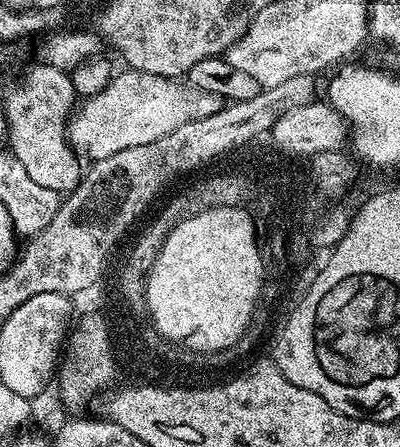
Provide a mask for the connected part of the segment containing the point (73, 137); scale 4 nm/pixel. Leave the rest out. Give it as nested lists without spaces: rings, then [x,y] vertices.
[[[122,70],[119,76],[118,74],[119,72],[111,75],[107,85],[99,93],[85,97],[68,121],[68,139],[79,157],[86,159],[87,156],[87,161],[93,162],[132,146],[144,146],[145,143],[155,142],[169,132],[182,128],[189,120],[199,120],[206,115],[216,114],[224,105],[222,97],[193,88],[191,84],[178,78],[133,70]]]

